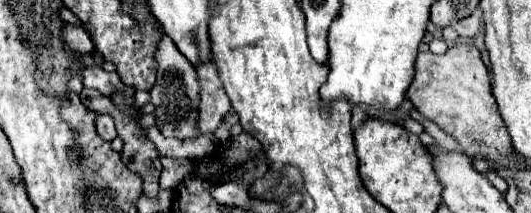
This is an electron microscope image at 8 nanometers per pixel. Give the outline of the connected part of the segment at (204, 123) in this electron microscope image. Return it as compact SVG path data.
M201 63L195 67L195 71L201 85L201 111L199 111L197 127L199 127L199 135L209 135L215 133L225 113L231 109L231 101L211 63Z

